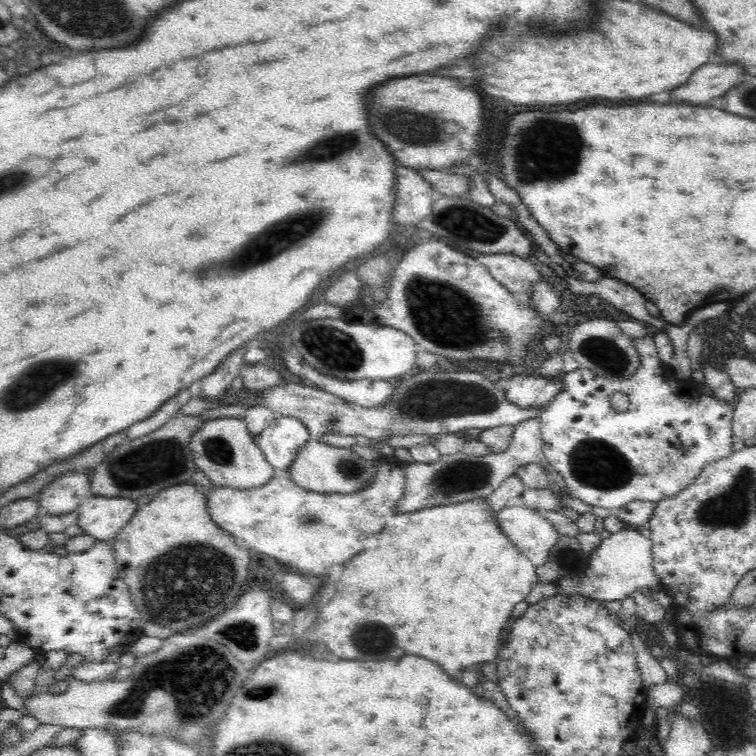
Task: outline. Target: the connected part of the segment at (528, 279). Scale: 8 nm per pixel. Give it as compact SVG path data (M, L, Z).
M481 254L476 256L498 283L514 294L526 295L534 290L534 285L547 277L545 269L532 256L521 258L516 254Z

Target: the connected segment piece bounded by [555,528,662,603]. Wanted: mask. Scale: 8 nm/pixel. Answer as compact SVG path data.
M621 530L602 540L599 547L589 554L588 568L578 576L564 576L556 580L556 588L562 595L582 595L602 602L622 600L631 596L635 590L646 588L652 598L662 589L660 579L654 572L652 539L637 531Z

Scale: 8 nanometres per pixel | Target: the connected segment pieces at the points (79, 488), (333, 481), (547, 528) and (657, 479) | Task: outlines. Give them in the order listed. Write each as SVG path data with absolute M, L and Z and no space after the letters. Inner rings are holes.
M66 472L48 484L37 498L45 515L63 516L76 511L90 496L90 475Z
M309 440L298 449L290 468L290 479L299 487L309 491L323 493L350 494L366 488L375 477L375 466L378 459L365 460L355 453L352 448L338 448L324 444L319 440Z
M524 506L504 507L496 512L498 525L506 537L536 566L548 562L548 554L561 534L535 509Z
M652 335L634 338L634 347L640 355L640 368L629 380L608 380L578 367L574 372L562 375L564 388L540 413L542 450L549 464L564 480L573 498L579 498L589 506L600 506L612 511L634 500L658 502L672 498L688 488L696 476L712 462L732 454L732 416L734 402L722 400L716 395L678 388L668 366L662 364L661 355ZM614 392L624 392L629 398L627 411L619 413L610 403Z

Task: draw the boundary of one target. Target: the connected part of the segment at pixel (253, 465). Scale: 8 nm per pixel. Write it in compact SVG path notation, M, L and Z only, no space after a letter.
M223 417L204 422L192 434L188 448L193 462L215 486L246 490L264 486L273 478L274 467L266 460L256 436L250 434L244 419Z

